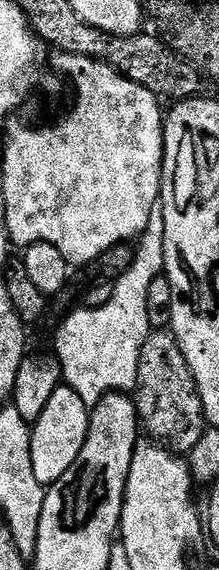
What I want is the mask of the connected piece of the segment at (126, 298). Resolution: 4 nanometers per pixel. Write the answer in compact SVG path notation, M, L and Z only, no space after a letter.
M161 202L152 205L152 217L148 217L148 229L140 237L140 244L134 252L134 260L130 268L114 283L114 292L108 305L99 307L79 306L70 312L65 319L57 324L58 332L54 335L53 354L62 366L62 377L65 386L70 387L80 397L80 405L84 405L86 412L91 413L99 408L101 402L106 402L110 396L133 396L138 381L138 366L140 365L140 349L144 349L144 341L149 337L150 324L150 290L154 282L163 274L164 261L164 209Z

